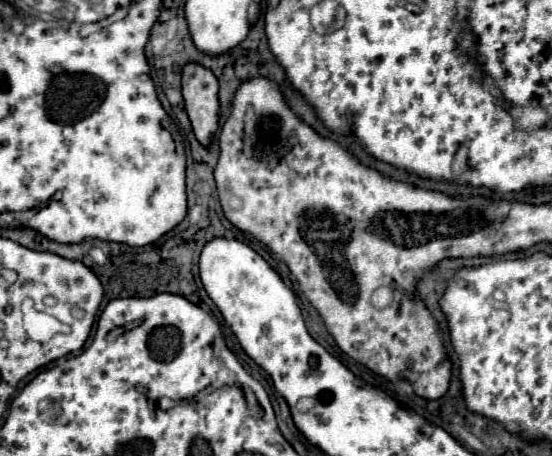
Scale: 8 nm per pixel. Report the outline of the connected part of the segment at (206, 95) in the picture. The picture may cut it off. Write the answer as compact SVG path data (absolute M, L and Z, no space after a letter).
M188 62L182 68L182 94L194 134L208 146L218 128L218 80L202 64Z

